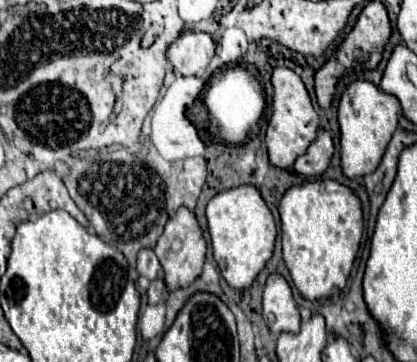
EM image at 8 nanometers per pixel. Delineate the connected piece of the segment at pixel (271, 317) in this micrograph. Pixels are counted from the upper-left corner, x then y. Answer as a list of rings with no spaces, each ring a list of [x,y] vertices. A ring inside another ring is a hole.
[[[277,272],[267,276],[263,290],[263,318],[275,336],[281,332],[299,332],[301,316],[293,298],[293,290]]]

